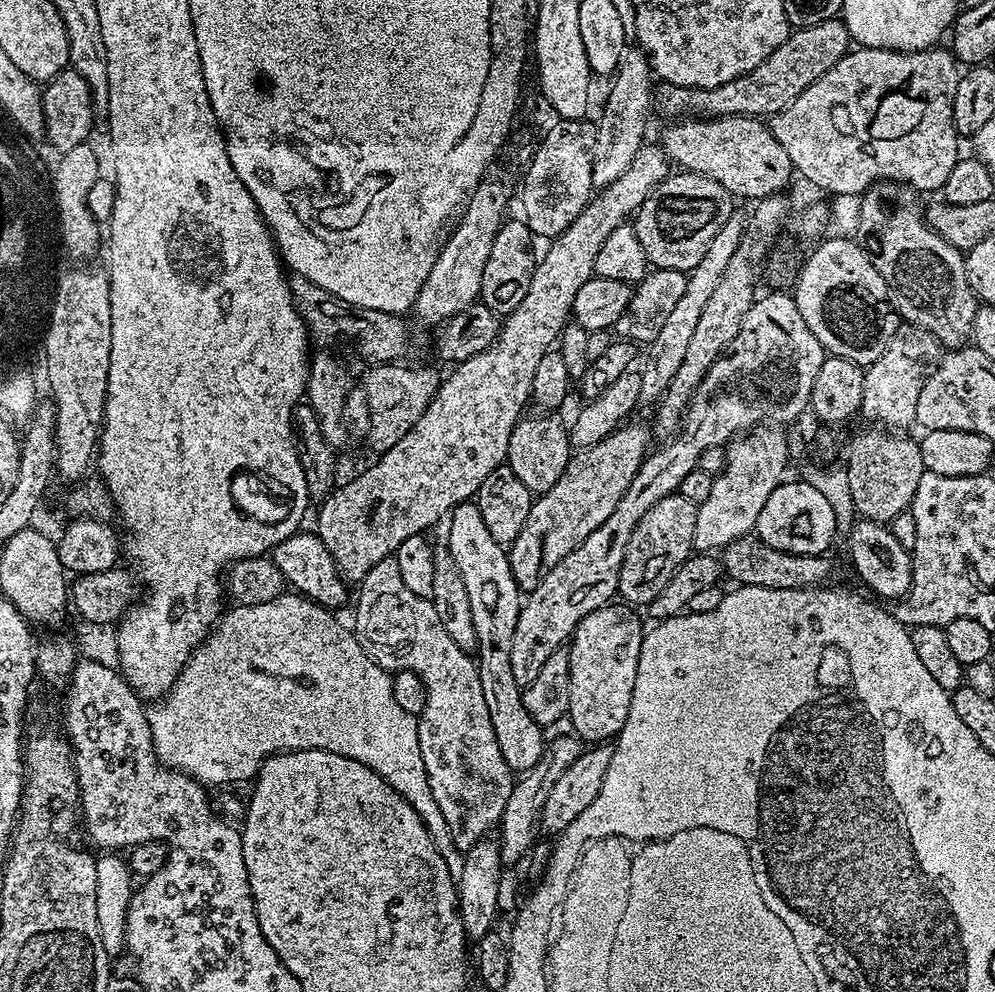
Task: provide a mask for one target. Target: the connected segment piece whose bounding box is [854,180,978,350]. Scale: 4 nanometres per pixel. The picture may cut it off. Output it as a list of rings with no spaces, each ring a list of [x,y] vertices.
[[[879,180],[877,184],[871,184],[858,200],[860,209],[856,212],[854,236],[870,262],[874,262],[874,270],[882,274],[888,287],[888,296],[901,321],[922,326],[922,330],[930,330],[930,334],[934,334],[934,338],[938,338],[945,349],[962,348],[969,343],[972,334],[978,297],[966,278],[965,253],[950,246],[950,242],[946,242],[928,226],[924,220],[925,205],[920,204],[920,200],[921,193],[897,180]]]

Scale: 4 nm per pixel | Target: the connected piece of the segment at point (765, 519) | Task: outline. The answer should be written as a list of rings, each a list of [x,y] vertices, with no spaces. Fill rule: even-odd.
[[[789,479],[781,482],[766,498],[766,506],[762,506],[762,514],[758,514],[754,532],[766,546],[774,546],[774,550],[782,550],[790,554],[806,554],[807,556],[823,556],[829,550],[832,539],[838,535],[834,506],[826,502],[822,490],[808,483],[807,479]]]

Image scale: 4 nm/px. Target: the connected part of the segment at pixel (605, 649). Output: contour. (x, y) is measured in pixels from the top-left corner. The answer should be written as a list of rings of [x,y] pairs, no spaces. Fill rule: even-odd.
[[[609,602],[586,614],[570,640],[567,716],[572,723],[571,731],[588,746],[615,741],[630,714],[630,698],[634,698],[634,678],[638,674],[638,654],[646,631],[645,625],[640,625],[639,618],[631,611],[635,612],[623,603]]]

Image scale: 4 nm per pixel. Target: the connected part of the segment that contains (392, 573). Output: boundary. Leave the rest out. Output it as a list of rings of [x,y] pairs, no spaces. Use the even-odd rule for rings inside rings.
[[[395,555],[387,556],[382,562],[378,562],[378,566],[374,566],[374,570],[370,570],[370,574],[366,574],[366,578],[359,581],[358,588],[360,588],[360,597],[356,600],[354,635],[360,641],[362,650],[366,650],[366,654],[378,667],[389,669],[392,672],[410,670],[418,674],[422,682],[426,682],[426,710],[418,717],[418,746],[422,750],[422,762],[426,766],[426,778],[430,782],[430,791],[433,792],[434,799],[438,802],[438,810],[446,814],[446,826],[450,826],[450,838],[454,838],[454,846],[458,846],[460,852],[468,852],[479,840],[485,839],[491,833],[488,832],[491,828],[493,831],[499,825],[502,810],[506,810],[506,798],[510,798],[510,790],[514,783],[514,774],[510,766],[506,766],[506,758],[502,758],[502,750],[498,750],[498,738],[494,738],[494,726],[490,722],[490,710],[486,710],[486,698],[482,695],[482,682],[478,678],[476,661],[469,653],[456,646],[453,639],[446,634],[446,629],[442,626],[442,621],[438,618],[431,599],[414,594],[414,590],[410,590],[406,582],[402,582],[402,573],[398,570]]]

